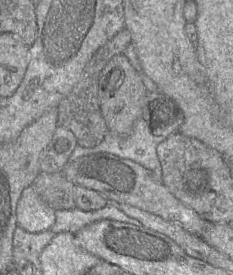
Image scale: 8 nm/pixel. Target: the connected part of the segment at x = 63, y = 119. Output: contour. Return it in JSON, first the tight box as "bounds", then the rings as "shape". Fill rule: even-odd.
{"bounds":[58,27,131,148],"shape":[[[125,27],[108,42],[101,46],[87,63],[79,82],[72,91],[58,104],[58,126],[70,130],[76,137],[78,145],[93,148],[99,145],[109,131],[102,116],[98,100],[99,75],[109,60],[119,54],[131,44],[131,34]]]}

